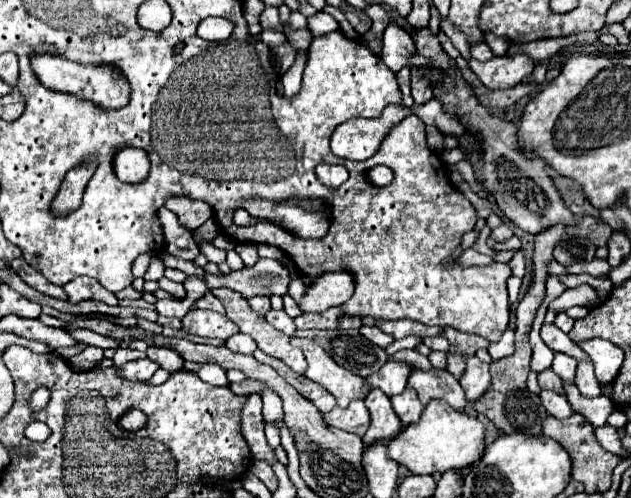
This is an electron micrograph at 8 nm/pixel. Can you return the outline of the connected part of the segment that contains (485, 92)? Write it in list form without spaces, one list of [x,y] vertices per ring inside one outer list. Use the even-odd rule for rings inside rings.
[[[457,58],[455,60],[463,78],[467,80],[469,86],[473,86],[475,94],[479,96],[479,102],[485,106],[485,108],[505,108],[505,106],[511,106],[513,102],[517,102],[519,98],[527,96],[527,94],[533,94],[537,88],[535,86],[523,86],[523,84],[517,84],[515,88],[509,88],[509,90],[491,90],[487,86],[483,86],[483,82],[471,72],[471,68],[467,66],[467,60],[465,58]]]

